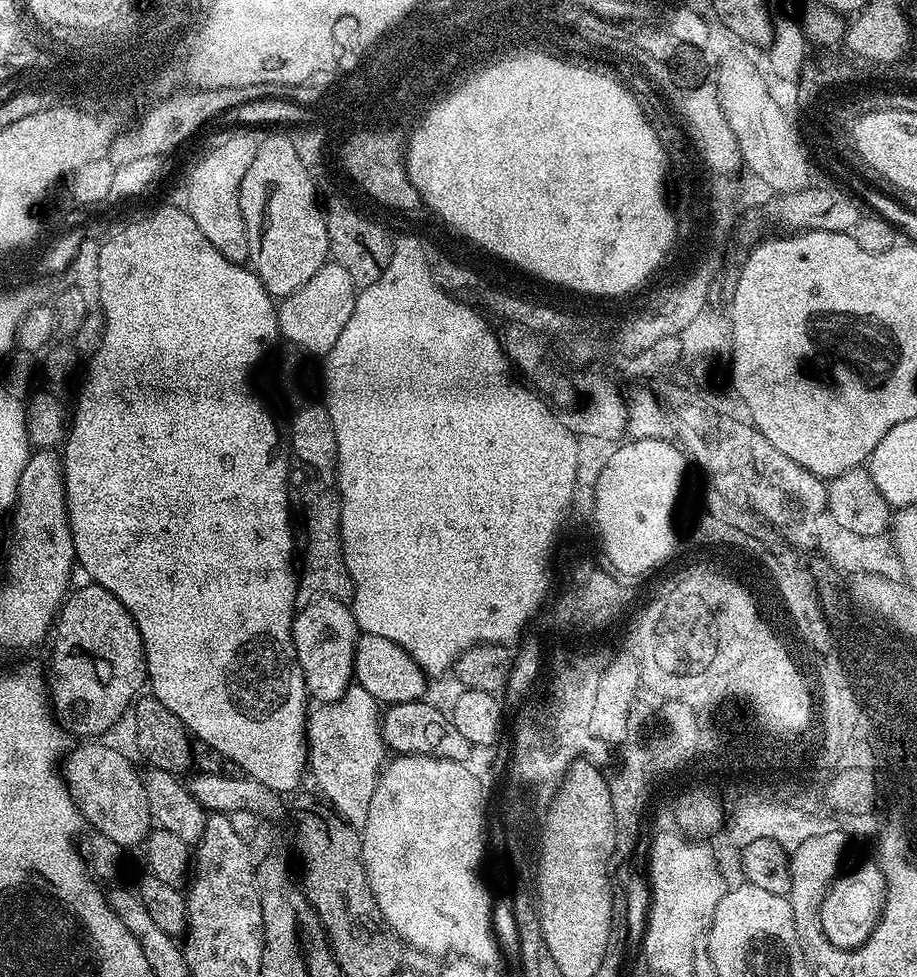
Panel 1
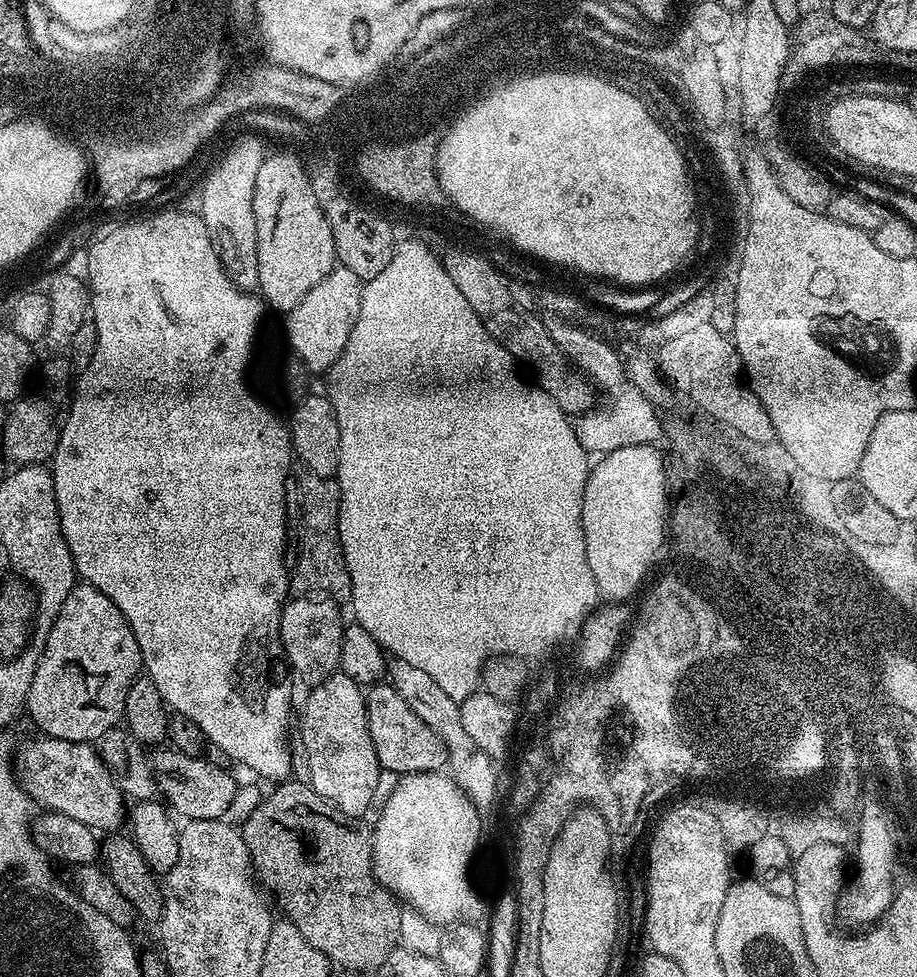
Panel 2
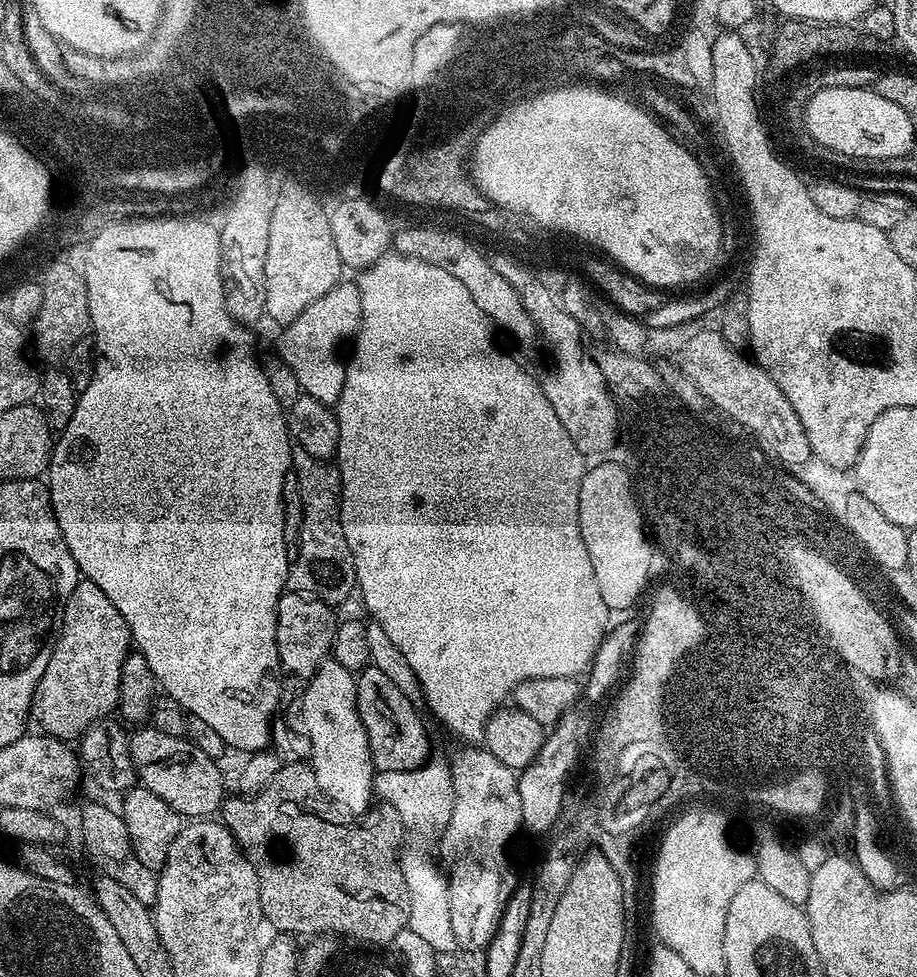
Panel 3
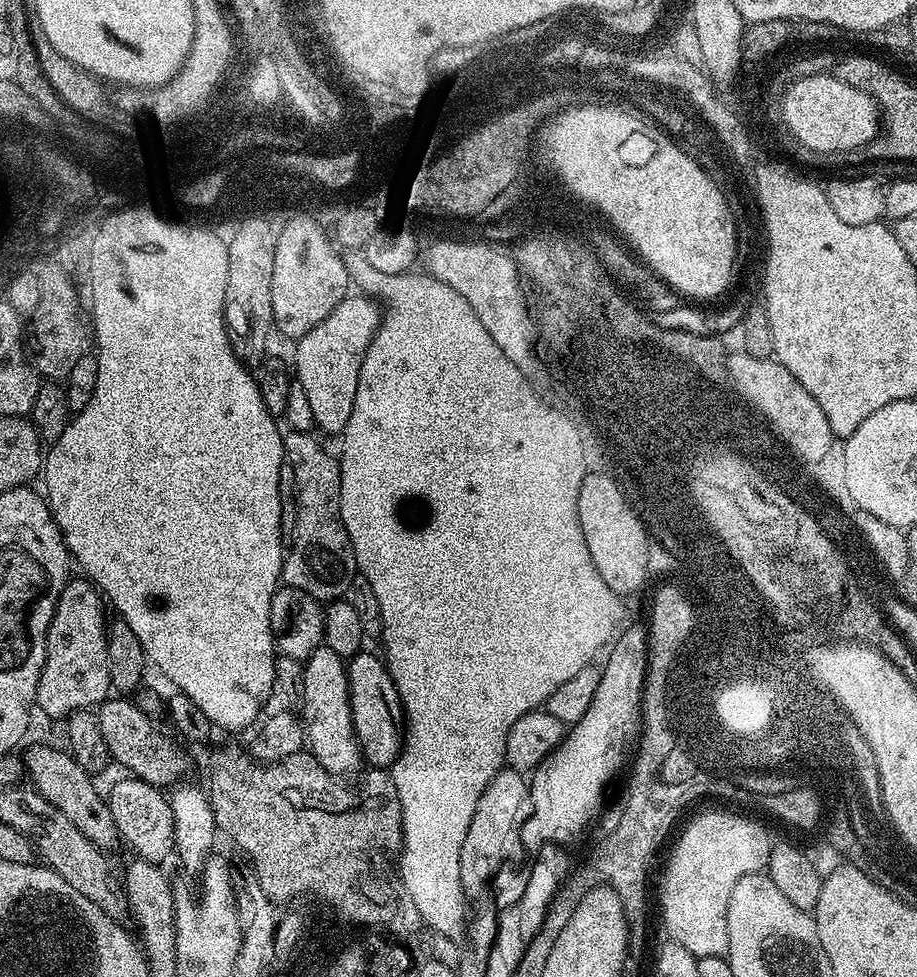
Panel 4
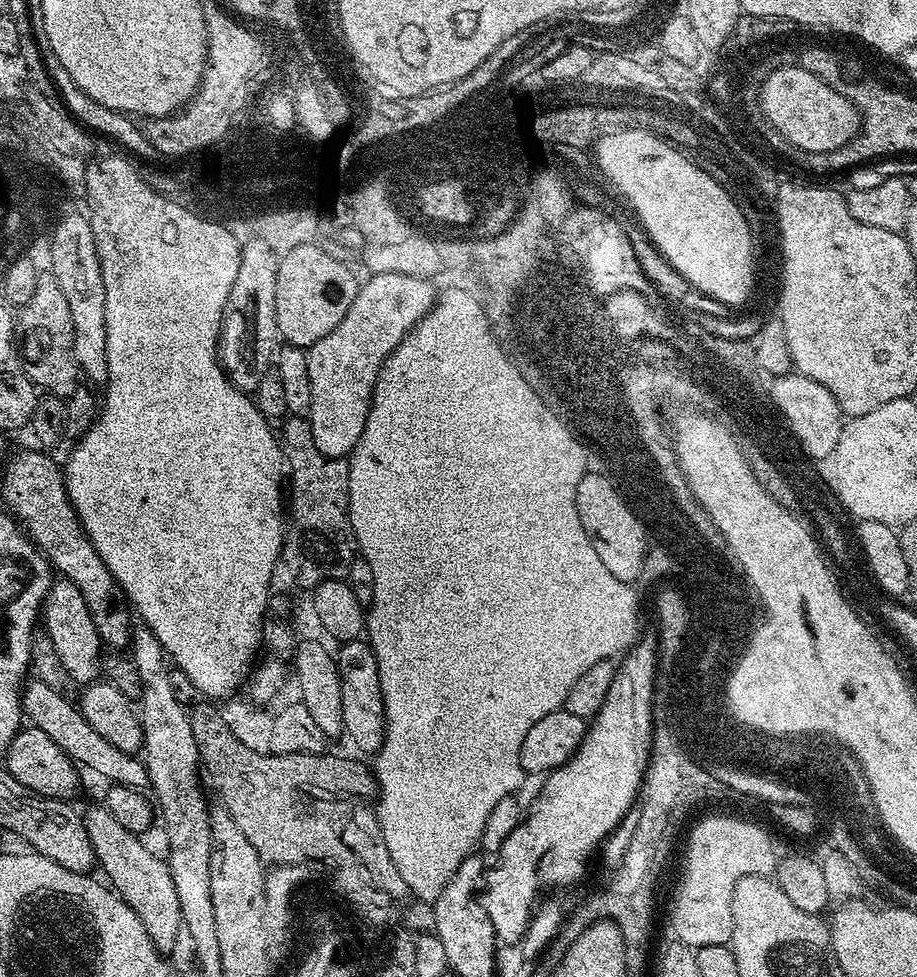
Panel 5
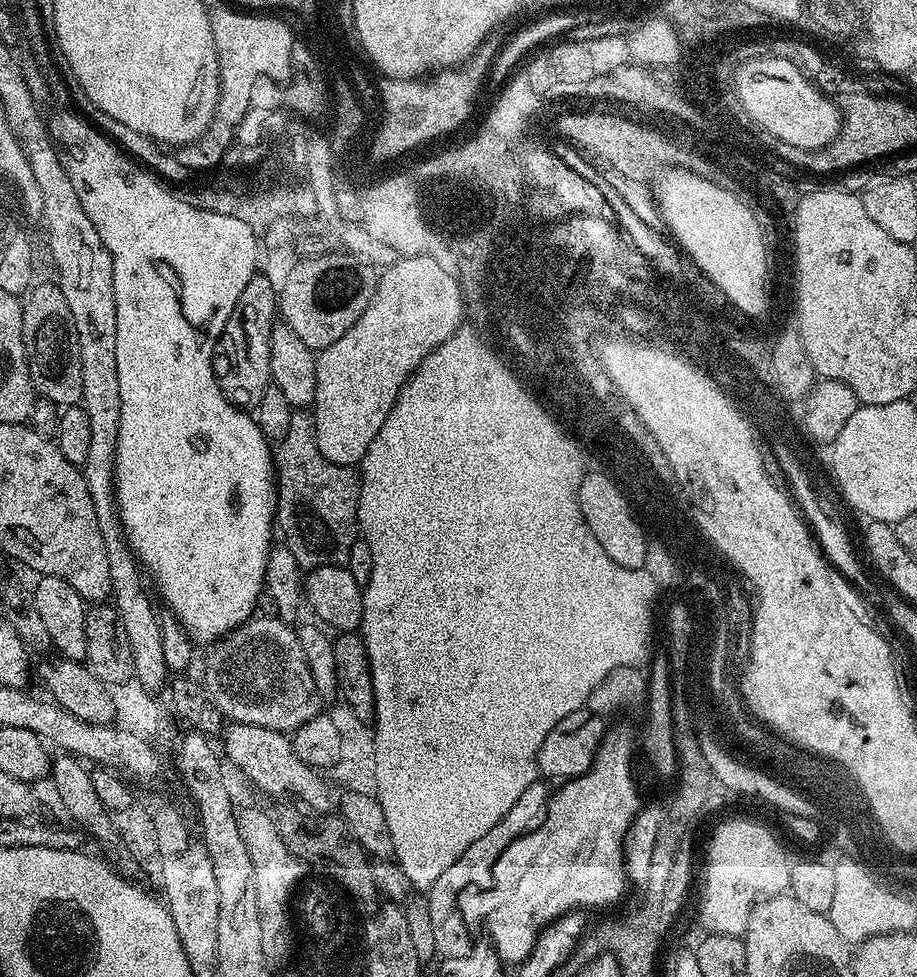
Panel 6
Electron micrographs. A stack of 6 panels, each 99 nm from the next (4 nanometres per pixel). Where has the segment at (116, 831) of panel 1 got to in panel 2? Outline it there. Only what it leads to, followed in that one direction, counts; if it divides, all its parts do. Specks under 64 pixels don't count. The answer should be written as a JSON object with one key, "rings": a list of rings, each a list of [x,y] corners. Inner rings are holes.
{"rings":[[[39,738],[33,744],[24,748],[24,753],[18,756],[18,776],[22,787],[41,809],[50,812],[61,812],[75,821],[86,823],[100,834],[112,834],[117,831],[120,823],[126,820],[126,797],[116,783],[116,777],[104,765],[99,751],[92,744],[82,742],[66,742],[65,740],[49,740]]]}

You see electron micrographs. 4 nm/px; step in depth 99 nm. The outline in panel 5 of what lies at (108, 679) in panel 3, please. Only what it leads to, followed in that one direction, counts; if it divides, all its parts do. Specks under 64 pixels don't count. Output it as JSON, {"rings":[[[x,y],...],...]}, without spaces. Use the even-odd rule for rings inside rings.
{"rings":[[[60,578],[50,586],[42,605],[42,628],[50,638],[58,662],[62,664],[73,685],[87,686],[97,679],[102,672],[102,645],[100,635],[94,626],[94,618],[90,618],[90,610],[86,610],[86,602],[82,598],[82,590],[74,586],[74,582]]]}

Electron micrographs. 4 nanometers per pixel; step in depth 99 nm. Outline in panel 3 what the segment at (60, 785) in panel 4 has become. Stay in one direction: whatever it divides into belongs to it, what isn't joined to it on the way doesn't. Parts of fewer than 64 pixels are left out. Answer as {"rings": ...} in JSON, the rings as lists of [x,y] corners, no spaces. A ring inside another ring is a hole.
{"rings":[[[88,804],[84,808],[84,813],[80,816],[80,836],[84,839],[84,848],[88,851],[90,859],[96,863],[96,872],[106,878],[114,878],[114,882],[126,886],[126,890],[130,890],[130,894],[134,894],[134,898],[138,898],[138,902],[152,906],[156,903],[156,895],[158,894],[159,882],[157,873],[151,872],[146,866],[142,866],[142,861],[138,859],[138,854],[134,854],[134,846],[130,842],[130,830],[126,830],[126,822],[123,815],[119,811],[116,812],[112,808],[107,808],[104,804]]]}

